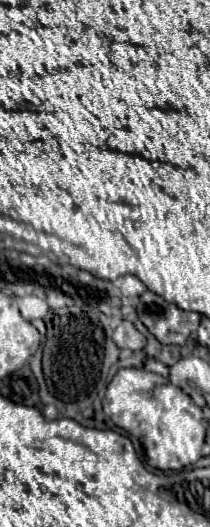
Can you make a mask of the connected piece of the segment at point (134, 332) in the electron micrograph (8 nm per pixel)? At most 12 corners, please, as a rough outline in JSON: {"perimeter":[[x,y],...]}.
{"perimeter":[[127,320],[115,332],[117,348],[141,352],[145,336]]}

